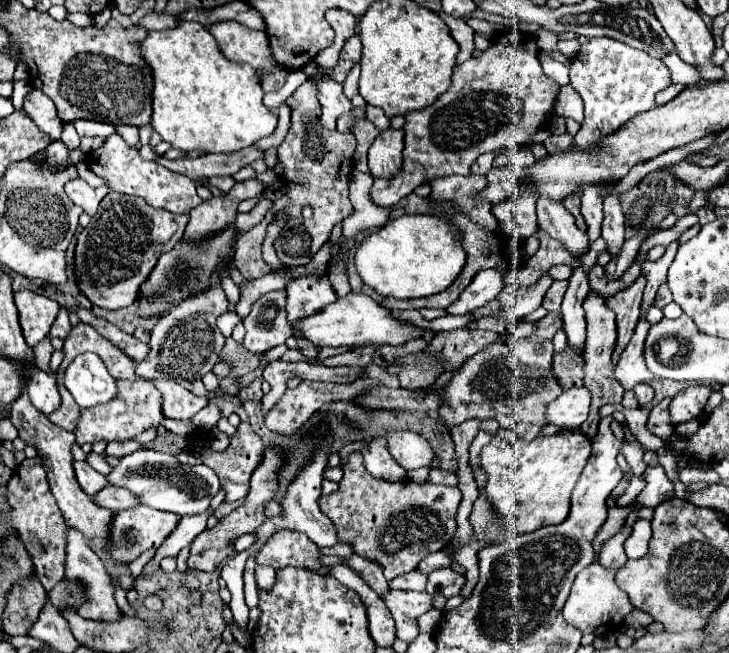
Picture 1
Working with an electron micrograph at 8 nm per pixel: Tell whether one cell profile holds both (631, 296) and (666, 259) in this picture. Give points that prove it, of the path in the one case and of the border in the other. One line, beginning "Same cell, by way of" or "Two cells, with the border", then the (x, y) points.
Two cells, with the border (639, 319), (641, 304), (643, 301), (643, 292), (647, 283), (646, 276), (642, 273)

